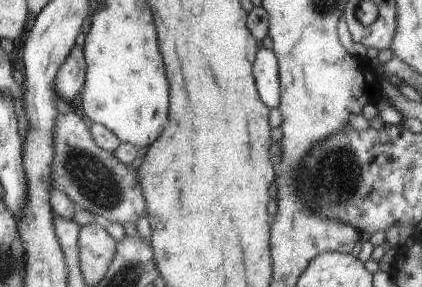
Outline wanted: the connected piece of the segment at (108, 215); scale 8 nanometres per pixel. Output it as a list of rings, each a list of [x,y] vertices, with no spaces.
[[[74,111],[59,112],[56,116],[52,130],[52,186],[69,196],[72,204],[77,204],[81,210],[96,214],[103,223],[136,223],[146,212],[146,200],[142,196],[138,169],[131,164],[122,164],[111,152],[102,150],[94,142],[88,123]]]

